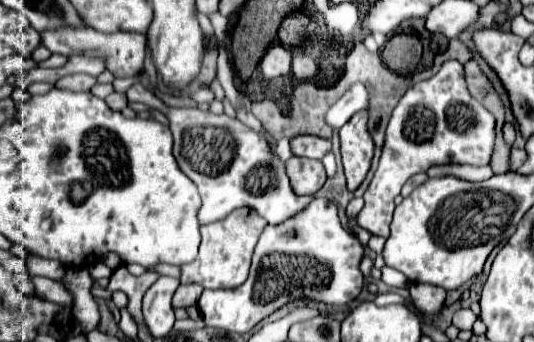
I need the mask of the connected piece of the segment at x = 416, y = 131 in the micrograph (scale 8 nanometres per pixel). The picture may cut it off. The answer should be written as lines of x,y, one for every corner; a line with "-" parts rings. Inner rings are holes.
448,60
442,64
442,68
438,70
438,74
434,74
428,80
416,82
412,88
406,90
406,94
402,96
402,100
398,102
398,106
392,112
388,130
386,130
386,142
382,148
382,156
380,156
380,164
378,170
364,194
364,208
358,214
358,226
362,226
364,230
368,230
374,236
382,236
388,238
390,234
390,222
392,222
392,212
394,212
394,198
400,194
402,184
418,174
424,172
428,166
432,164
448,164
448,162
456,162
456,164
472,164
472,166
488,166
492,152
494,152
494,144
496,144
496,120
494,114
490,110
486,110
468,90
466,86
466,72
464,66
458,60

